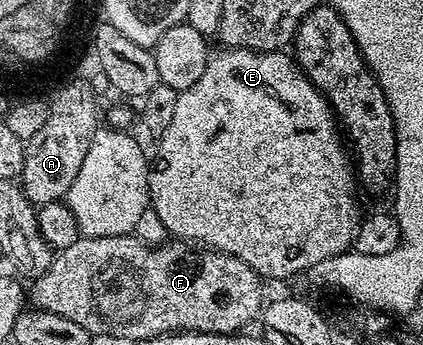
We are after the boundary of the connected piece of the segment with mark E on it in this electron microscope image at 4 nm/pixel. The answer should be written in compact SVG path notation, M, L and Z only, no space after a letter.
M229 48L220 52L224 53L218 54L217 57L216 54L209 56L206 71L202 71L202 79L198 79L194 87L179 90L178 107L174 107L170 127L166 127L166 131L159 134L160 162L157 165L155 163L148 175L151 212L156 212L157 219L176 236L173 238L183 239L188 243L201 241L204 244L201 246L211 247L221 253L229 253L230 256L245 261L255 273L259 273L264 279L292 277L300 272L303 274L312 269L314 263L322 263L322 259L349 252L358 224L356 201L352 198L354 169L350 164L349 154L342 144L342 137L338 132L338 121L327 97L305 77L304 70L289 54L287 57L287 52L255 53L253 49Z

